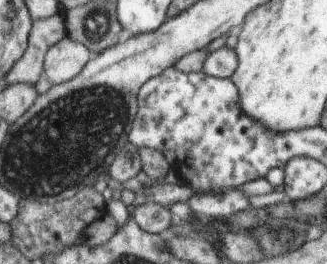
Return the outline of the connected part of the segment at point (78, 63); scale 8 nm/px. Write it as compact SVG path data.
M66 35L46 52L43 72L53 84L61 84L74 79L92 57L85 45Z

